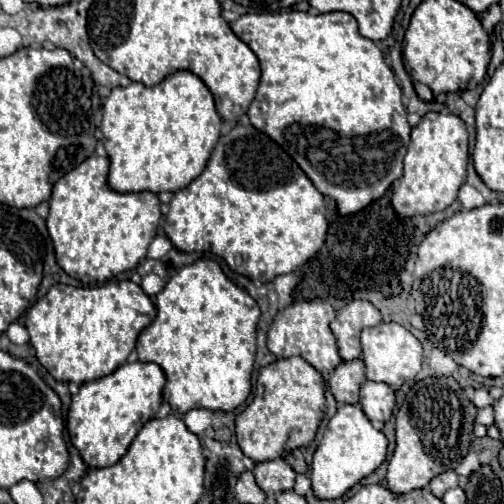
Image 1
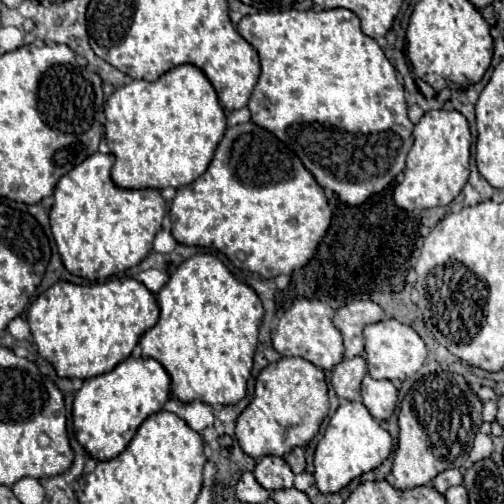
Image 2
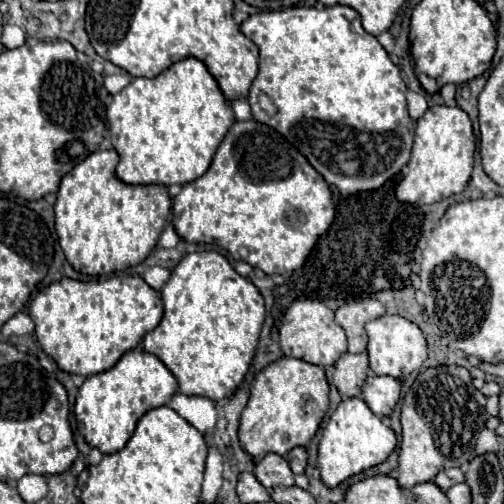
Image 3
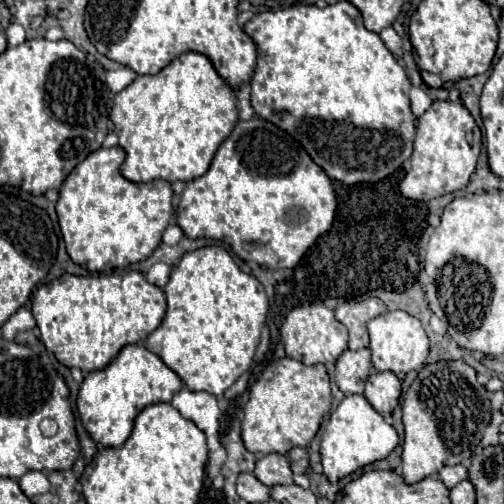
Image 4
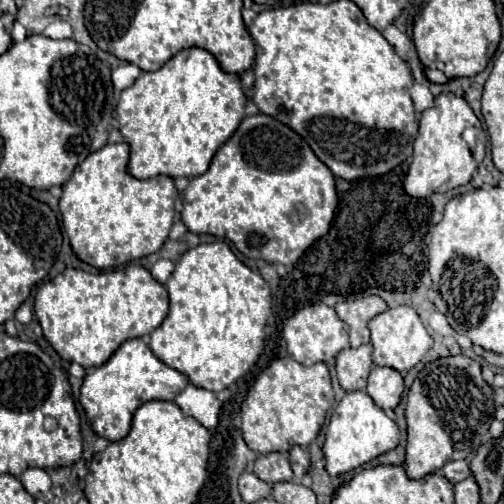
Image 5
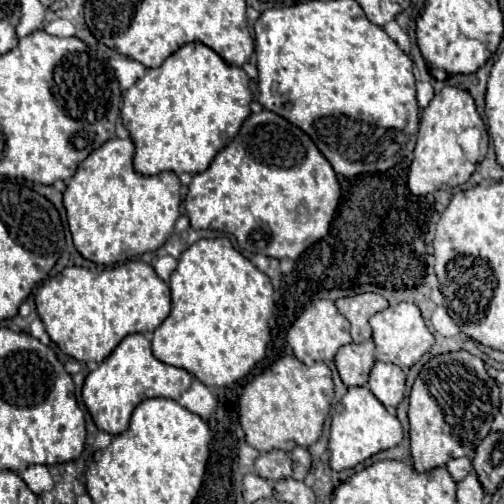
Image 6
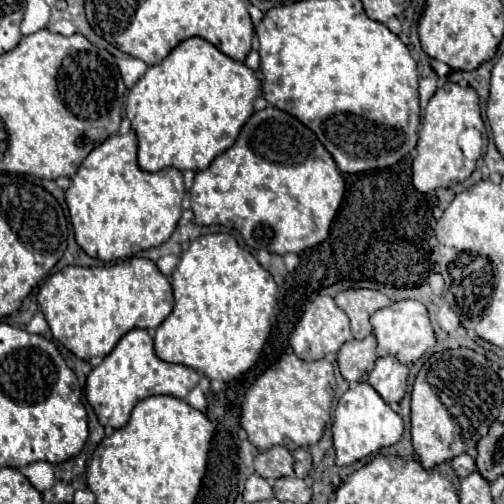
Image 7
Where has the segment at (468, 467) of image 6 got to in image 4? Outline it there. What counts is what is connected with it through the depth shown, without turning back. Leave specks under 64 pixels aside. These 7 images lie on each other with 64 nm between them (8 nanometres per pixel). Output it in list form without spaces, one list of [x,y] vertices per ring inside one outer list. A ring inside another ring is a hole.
[[[462,464],[444,466],[444,468],[438,472],[438,478],[440,478],[448,488],[454,488],[458,482],[462,482],[462,480],[468,478],[468,470],[466,470]]]

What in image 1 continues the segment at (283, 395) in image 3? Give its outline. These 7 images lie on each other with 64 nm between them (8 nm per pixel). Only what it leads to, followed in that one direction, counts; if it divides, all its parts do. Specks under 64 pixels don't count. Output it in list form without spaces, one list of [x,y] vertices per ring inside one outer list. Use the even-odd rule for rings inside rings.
[[[300,356],[280,358],[260,370],[252,404],[236,416],[236,438],[242,452],[254,462],[282,458],[290,434],[302,428],[302,446],[306,446],[314,438],[324,414],[326,398],[322,374]]]

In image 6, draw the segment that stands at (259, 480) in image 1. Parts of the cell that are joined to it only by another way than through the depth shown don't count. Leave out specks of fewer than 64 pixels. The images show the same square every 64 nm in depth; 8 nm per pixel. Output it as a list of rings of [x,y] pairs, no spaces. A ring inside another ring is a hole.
[[[270,450],[256,458],[256,474],[268,482],[276,482],[292,476],[292,460],[284,450]]]

